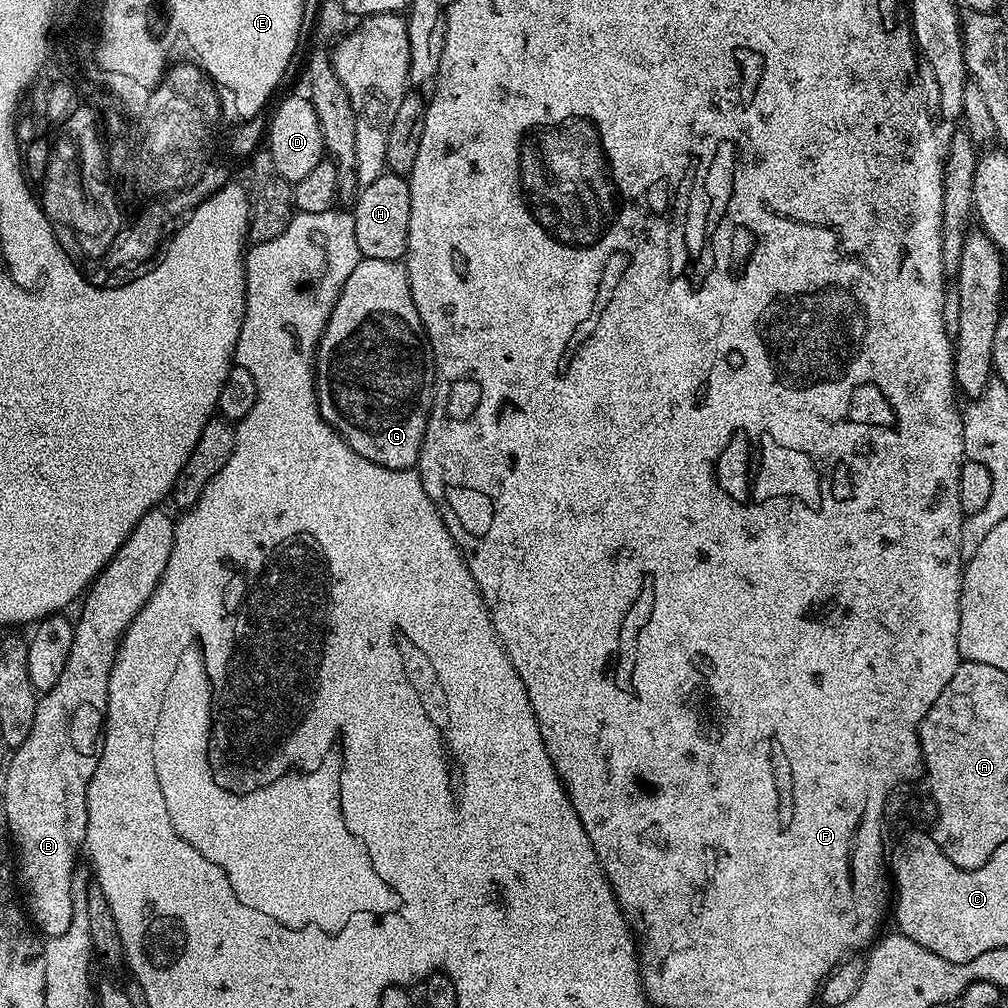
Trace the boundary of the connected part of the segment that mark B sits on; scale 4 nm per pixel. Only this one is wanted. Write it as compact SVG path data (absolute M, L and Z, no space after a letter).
M157 506L152 508L139 519L139 522L135 524L135 529L128 536L122 547L116 552L114 558L89 585L81 603L81 606L83 606L80 616L76 618L74 624L74 641L71 642L70 653L66 660L65 669L62 670L62 675L58 678L57 685L39 697L36 704L36 713L34 714L34 726L30 726L30 738L26 738L26 742L22 742L22 746L18 746L11 753L12 761L9 762L8 773L4 776L4 800L2 800L2 807L6 810L6 822L8 823L10 840L14 845L14 860L18 865L18 884L22 889L22 900L26 905L26 912L30 917L31 923L35 925L45 937L63 934L63 932L70 927L70 918L74 918L74 905L70 902L70 878L72 877L72 871L74 870L76 861L81 859L82 849L85 847L84 839L86 838L86 830L88 829L88 787L90 786L90 778L94 778L94 770L98 766L100 746L104 734L104 719L108 717L110 670L113 669L113 662L116 660L117 650L120 648L120 640L124 636L125 629L128 628L130 622L140 612L142 606L153 596L153 592L157 588L162 574L165 573L166 563L170 560L170 550L172 549L172 539L174 538L175 529L176 526L173 517L170 518L162 511L161 507Z

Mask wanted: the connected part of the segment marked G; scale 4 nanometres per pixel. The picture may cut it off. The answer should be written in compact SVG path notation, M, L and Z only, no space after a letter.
M361 258L354 266L354 274L346 278L346 286L342 286L342 294L338 294L338 302L324 327L315 369L316 401L322 418L353 450L390 470L415 469L419 465L428 415L432 412L436 365L424 323L418 318L410 294L408 269L401 261Z

